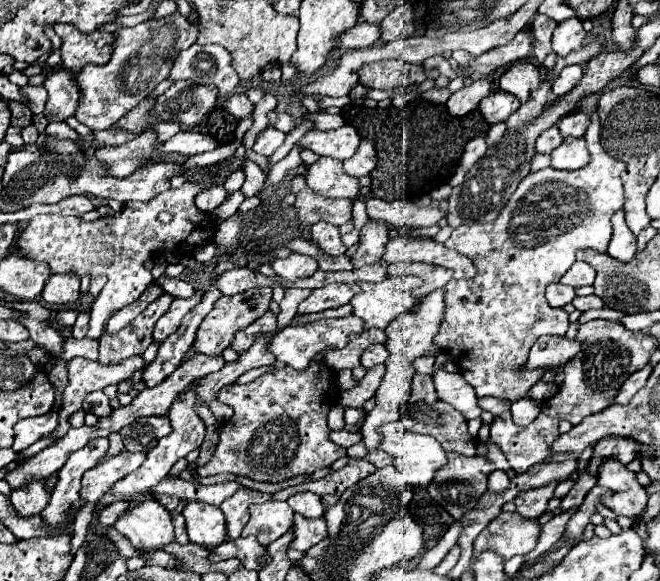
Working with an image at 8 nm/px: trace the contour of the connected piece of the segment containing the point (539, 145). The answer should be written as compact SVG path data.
M553 125L551 129L547 129L545 133L539 135L537 143L535 143L535 151L537 153L551 153L555 147L559 147L563 141L563 137L559 135L559 129L557 125Z

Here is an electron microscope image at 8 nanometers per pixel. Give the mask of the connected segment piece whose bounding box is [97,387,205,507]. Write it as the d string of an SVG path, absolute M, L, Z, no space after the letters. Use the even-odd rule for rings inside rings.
M195 387L183 391L181 397L179 397L177 401L173 401L167 417L169 417L169 421L171 421L171 425L173 425L173 431L171 431L167 437L159 439L157 447L147 453L145 463L143 463L137 471L129 473L125 479L121 479L117 485L113 485L111 491L109 491L107 495L103 495L103 499L97 503L97 507L109 505L109 503L121 501L121 499L123 499L123 501L135 501L135 497L145 495L151 487L155 487L157 481L161 481L161 479L171 471L171 467L177 463L177 459L185 457L189 451L193 451L195 447L199 447L199 445L203 443L205 423L203 423L201 417L197 415L197 389L195 389Z

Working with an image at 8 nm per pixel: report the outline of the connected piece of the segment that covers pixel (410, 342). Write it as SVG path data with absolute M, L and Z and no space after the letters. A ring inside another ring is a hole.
M437 289L437 291L429 293L427 297L423 297L423 299L419 301L419 305L417 305L413 311L409 311L409 313L397 317L397 319L385 329L385 333L387 333L387 337L389 337L389 339L387 339L389 359L385 361L387 373L385 373L385 377L383 377L383 381L381 381L381 387L377 389L377 395L375 395L377 407L375 407L371 413L367 413L367 419L365 419L363 425L361 425L363 441L365 441L369 453L371 453L371 451L377 451L379 445L381 445L379 427L381 427L383 423L389 423L389 421L397 421L397 419L399 419L399 407L401 407L401 403L405 401L405 397L409 397L411 379L413 379L413 375L415 375L415 371L413 371L411 365L413 365L413 361L415 361L417 357L421 357L421 355L429 349L429 345L431 345L433 337L437 335L439 325L441 325L441 321L443 321L443 315L445 315L443 295L445 295L443 289Z

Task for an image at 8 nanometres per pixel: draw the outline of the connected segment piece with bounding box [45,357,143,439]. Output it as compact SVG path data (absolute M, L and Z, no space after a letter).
M76 357L73 361L69 361L69 385L63 391L63 405L59 409L59 425L55 427L55 431L51 431L45 437L61 439L71 429L69 417L83 407L83 399L89 393L131 377L131 373L139 369L141 365L143 365L141 357L131 357L111 366L102 366L97 361L83 357Z

